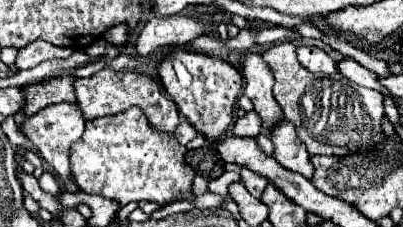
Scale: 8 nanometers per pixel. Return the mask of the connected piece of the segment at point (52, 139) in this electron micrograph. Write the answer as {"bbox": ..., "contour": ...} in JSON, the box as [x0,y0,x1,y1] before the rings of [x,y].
{"bbox":[21,104,85,184],"contour":[[[51,104],[47,108],[43,108],[41,112],[37,112],[35,116],[27,118],[21,124],[23,134],[37,144],[41,158],[49,164],[49,168],[67,184],[69,182],[69,146],[79,140],[83,136],[83,128],[85,128],[85,120],[83,114],[79,110],[77,104]]]}

